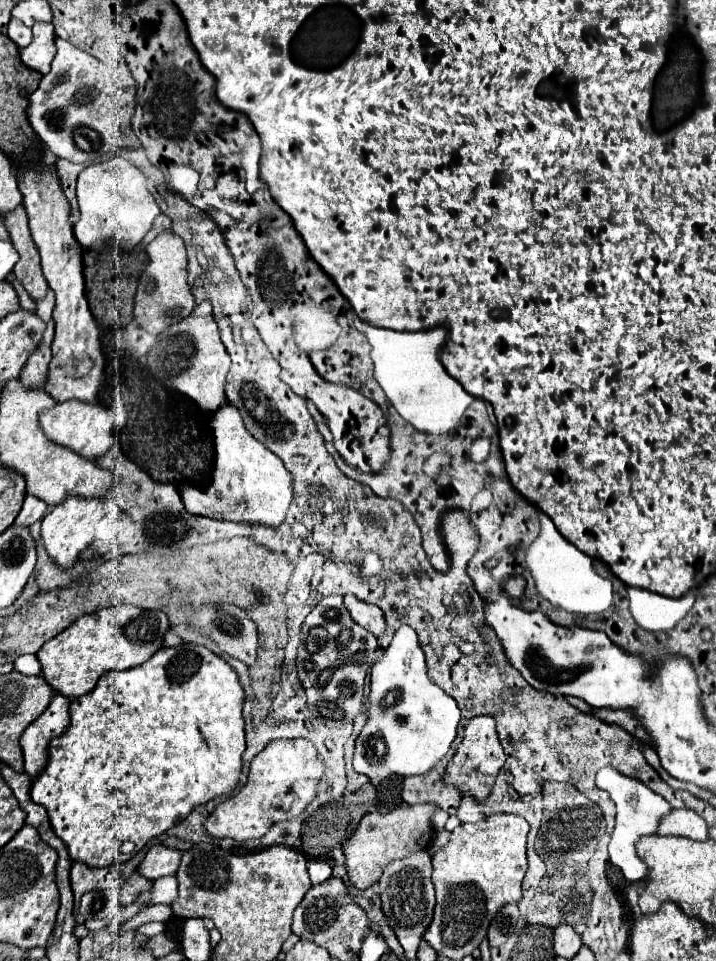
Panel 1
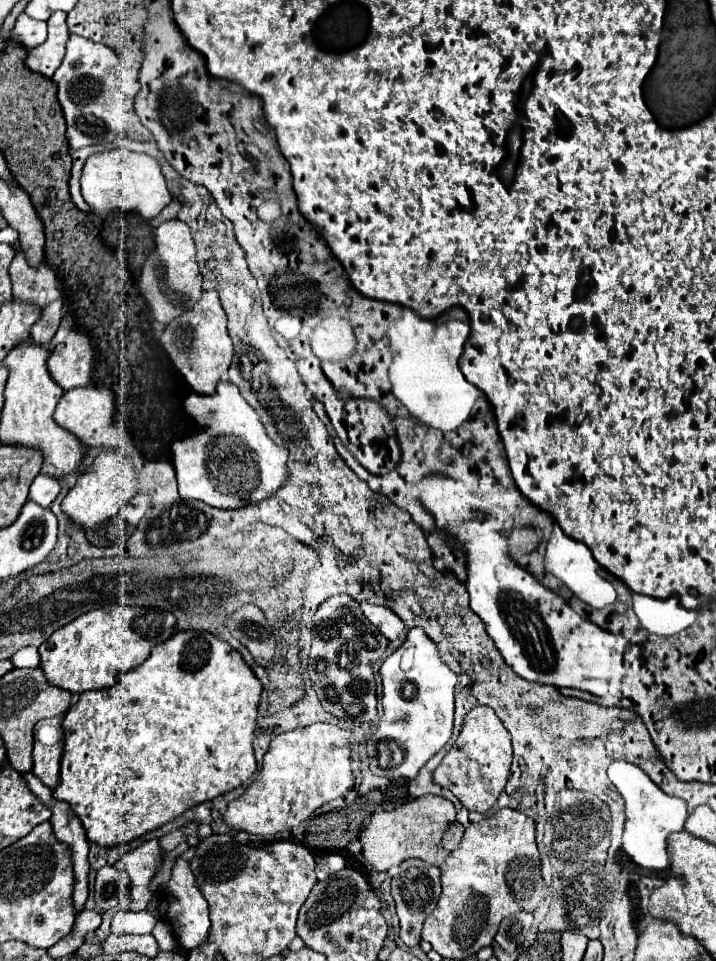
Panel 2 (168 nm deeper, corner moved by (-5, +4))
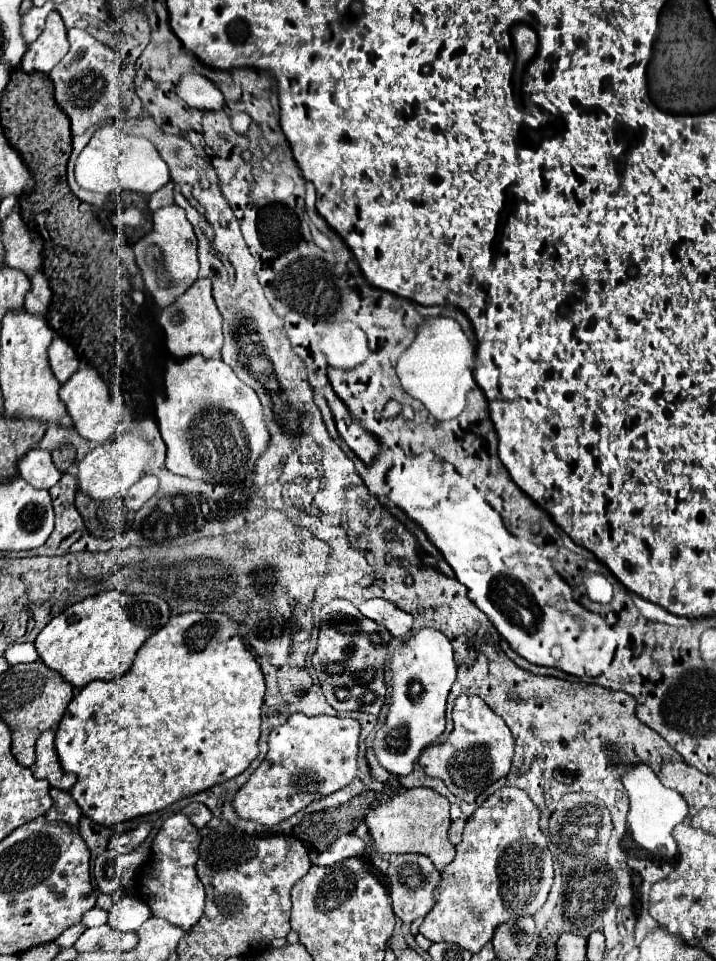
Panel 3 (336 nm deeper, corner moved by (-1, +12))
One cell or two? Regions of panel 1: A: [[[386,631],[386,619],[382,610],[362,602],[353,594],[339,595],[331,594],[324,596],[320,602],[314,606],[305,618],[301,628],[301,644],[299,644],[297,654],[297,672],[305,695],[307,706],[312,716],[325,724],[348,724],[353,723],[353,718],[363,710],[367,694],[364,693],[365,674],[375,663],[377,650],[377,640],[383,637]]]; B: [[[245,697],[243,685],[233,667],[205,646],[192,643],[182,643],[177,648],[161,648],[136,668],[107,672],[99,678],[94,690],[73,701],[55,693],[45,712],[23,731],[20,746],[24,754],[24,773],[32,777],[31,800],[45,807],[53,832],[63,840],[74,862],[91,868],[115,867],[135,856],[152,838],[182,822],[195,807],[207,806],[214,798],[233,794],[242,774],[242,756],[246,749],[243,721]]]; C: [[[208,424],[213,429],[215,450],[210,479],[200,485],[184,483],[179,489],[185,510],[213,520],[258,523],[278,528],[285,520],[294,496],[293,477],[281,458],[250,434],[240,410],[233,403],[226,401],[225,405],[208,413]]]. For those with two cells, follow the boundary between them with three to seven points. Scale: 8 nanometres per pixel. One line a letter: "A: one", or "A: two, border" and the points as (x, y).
A: two, border (344, 595), (343, 603), (349, 615), (377, 638)
B: two, border (70, 701), (70, 724), (61, 735), (49, 741), (48, 760), (44, 768), (32, 779)
C: one

